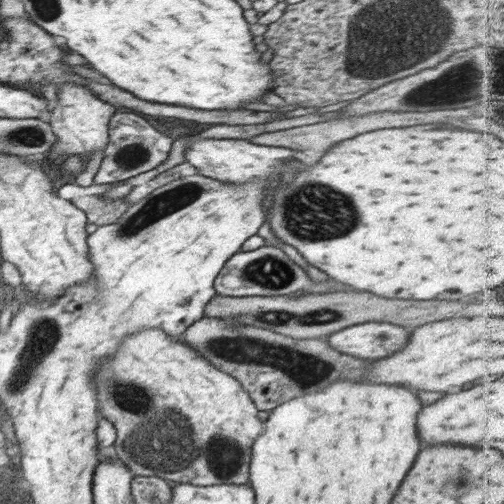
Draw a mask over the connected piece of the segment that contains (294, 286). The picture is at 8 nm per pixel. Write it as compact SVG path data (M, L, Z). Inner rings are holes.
M264 245L248 252L238 251L224 263L214 281L214 288L218 295L234 297L284 296L300 291L303 291L303 294L324 292L322 284L316 284L314 290L306 290L306 286L312 286L312 282L308 275L304 274L304 269L294 263L282 249L272 245Z

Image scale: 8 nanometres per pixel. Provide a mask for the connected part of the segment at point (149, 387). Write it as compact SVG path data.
M148 328L142 334L136 336L128 336L118 354L114 358L110 358L100 372L94 375L94 384L96 384L96 402L98 402L98 412L101 418L108 419L117 430L117 438L115 444L117 456L120 464L125 464L133 473L140 476L156 476L164 480L174 480L182 484L193 484L196 486L208 486L214 484L247 484L249 478L249 466L251 461L251 449L258 436L265 427L263 422L258 419L258 408L251 400L248 392L242 388L240 381L235 377L228 375L216 368L214 364L210 364L207 360L200 356L197 350L190 348L183 340L179 338L171 338L167 332L159 328Z

